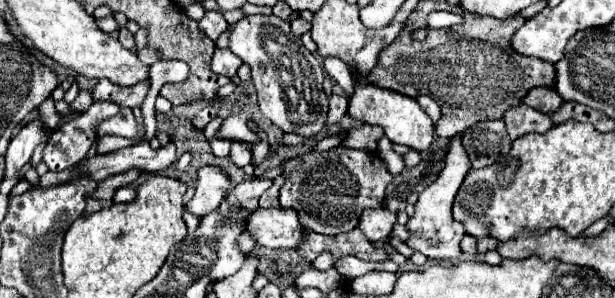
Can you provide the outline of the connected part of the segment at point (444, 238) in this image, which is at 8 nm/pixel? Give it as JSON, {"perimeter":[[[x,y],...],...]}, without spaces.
{"perimeter":[[[454,136],[450,142],[450,148],[448,148],[444,170],[440,172],[436,182],[420,194],[420,198],[416,202],[416,212],[414,212],[414,216],[410,216],[410,220],[406,224],[406,230],[410,234],[406,244],[412,250],[418,250],[432,260],[452,260],[452,258],[460,256],[460,240],[464,236],[464,226],[454,220],[452,204],[454,204],[456,192],[462,186],[462,180],[468,174],[468,170],[470,170],[470,162],[464,152],[464,146],[460,142],[460,136]]]}

